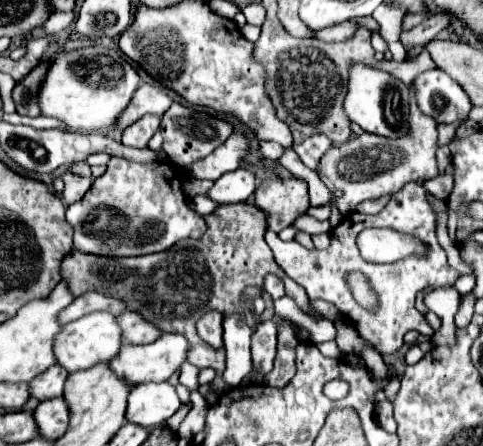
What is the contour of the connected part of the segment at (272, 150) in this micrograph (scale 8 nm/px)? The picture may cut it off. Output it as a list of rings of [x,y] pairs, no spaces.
[[[260,141],[260,147],[258,151],[262,153],[262,157],[266,159],[280,159],[282,157],[282,147],[278,143],[268,143],[268,141]]]

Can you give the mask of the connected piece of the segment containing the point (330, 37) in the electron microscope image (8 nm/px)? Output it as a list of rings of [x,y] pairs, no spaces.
[[[348,21],[348,23],[340,23],[322,31],[314,31],[314,37],[320,41],[342,41],[342,39],[350,39],[356,33],[356,29],[358,25]]]

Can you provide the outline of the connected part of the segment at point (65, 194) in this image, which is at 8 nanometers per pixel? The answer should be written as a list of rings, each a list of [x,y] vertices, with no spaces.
[[[66,171],[62,175],[64,179],[64,191],[62,191],[62,199],[64,203],[76,203],[78,199],[84,197],[84,193],[90,189],[90,185],[94,183],[94,179],[88,179],[88,177],[78,177],[78,173],[70,173]]]

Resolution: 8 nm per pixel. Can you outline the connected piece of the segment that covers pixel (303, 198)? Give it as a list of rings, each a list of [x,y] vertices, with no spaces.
[[[264,179],[254,191],[256,205],[268,213],[268,229],[282,231],[308,207],[308,185],[304,179]]]

